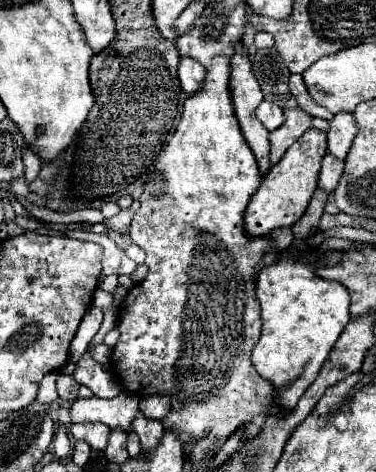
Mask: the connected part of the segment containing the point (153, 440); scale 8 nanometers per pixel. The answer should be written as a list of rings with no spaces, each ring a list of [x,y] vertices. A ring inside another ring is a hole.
[[[137,412],[137,416],[133,418],[131,422],[131,430],[137,432],[139,440],[141,440],[141,446],[143,450],[151,450],[159,444],[165,428],[159,420],[151,420],[151,418],[145,418],[143,412]]]

